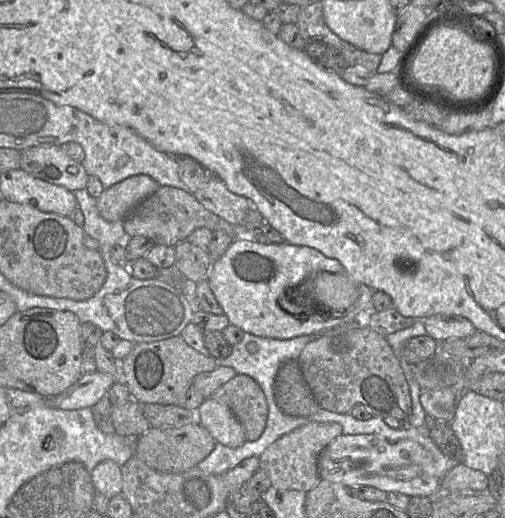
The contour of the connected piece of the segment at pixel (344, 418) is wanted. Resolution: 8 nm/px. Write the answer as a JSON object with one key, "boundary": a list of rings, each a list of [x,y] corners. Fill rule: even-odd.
{"boundary":[[[418,320],[414,325],[396,331],[386,337],[395,356],[400,361],[411,396],[412,413],[407,421],[410,426],[400,430],[389,427],[382,417],[372,416],[369,420],[359,420],[349,413],[338,414],[328,411],[317,403],[304,378],[299,363],[299,355],[305,345],[319,338],[323,333],[313,333],[291,339],[273,339],[244,333],[242,341],[233,347],[232,353],[227,358],[217,361],[218,365],[233,368],[237,375],[250,376],[262,388],[268,405],[268,418],[265,430],[258,440],[254,442],[246,440],[237,448],[229,448],[217,443],[211,454],[199,463],[197,467],[207,475],[221,475],[235,468],[247,458],[260,457],[264,450],[273,442],[303,425],[310,422],[335,422],[340,424],[344,435],[372,434],[390,441],[407,439],[417,442],[431,454],[436,476],[442,479],[448,471],[460,464],[460,462],[444,455],[427,435],[427,430],[424,426],[426,412],[420,403],[421,388],[413,376],[413,364],[402,360],[402,348],[405,342],[410,338],[427,334],[423,322],[424,320]],[[251,342],[258,345],[258,351],[254,354],[247,349],[247,345]]]}

